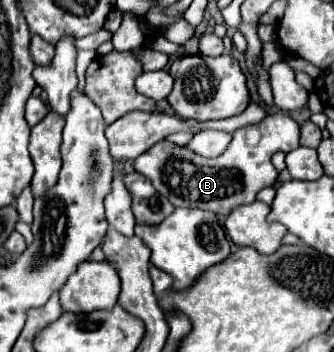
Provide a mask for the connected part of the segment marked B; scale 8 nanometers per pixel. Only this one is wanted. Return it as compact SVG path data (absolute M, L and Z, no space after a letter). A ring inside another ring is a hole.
M287 112L269 114L261 124L239 128L233 134L229 148L217 158L201 158L191 150L173 146L171 142L157 142L153 148L135 158L135 170L149 178L159 194L165 194L173 206L201 208L215 214L229 214L233 206L249 204L257 192L277 182L277 170L271 162L275 152L291 152L299 146L299 124ZM189 162L193 166L179 166Z

